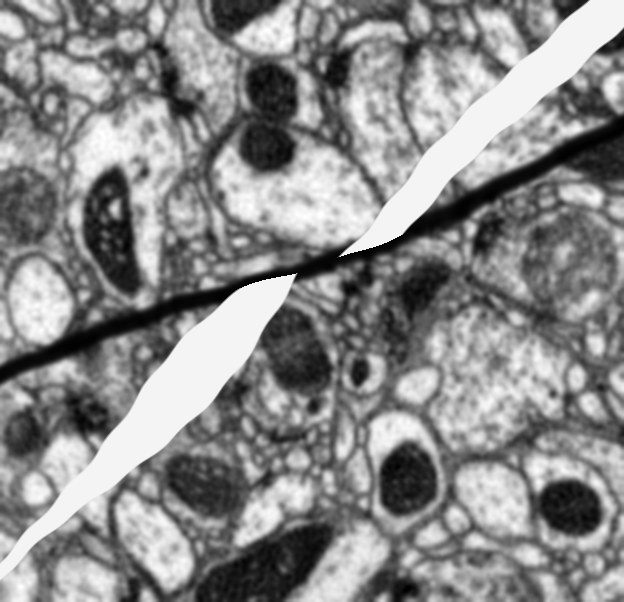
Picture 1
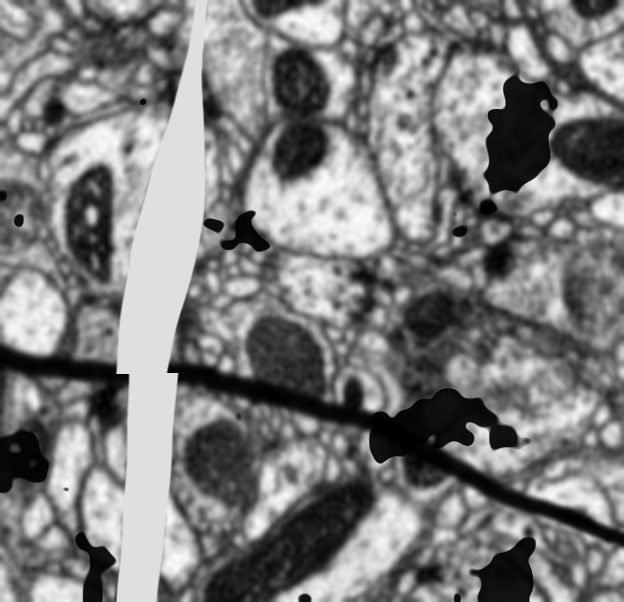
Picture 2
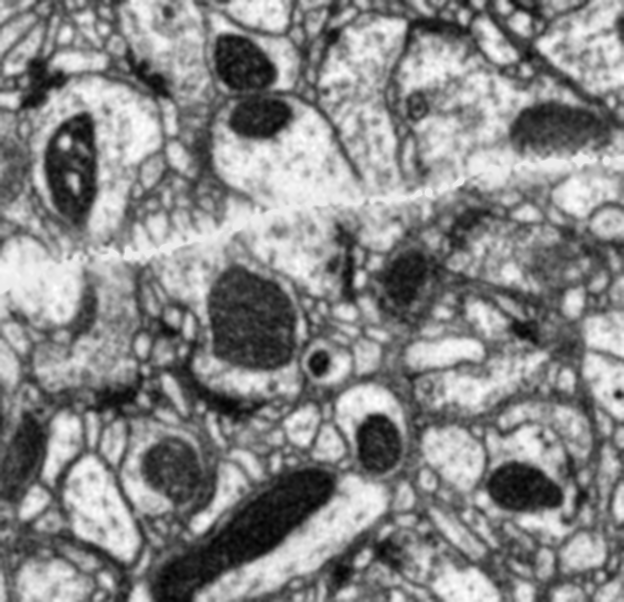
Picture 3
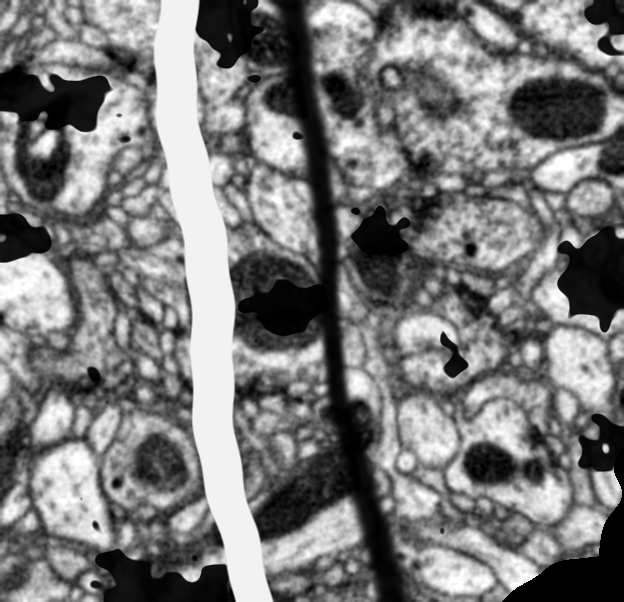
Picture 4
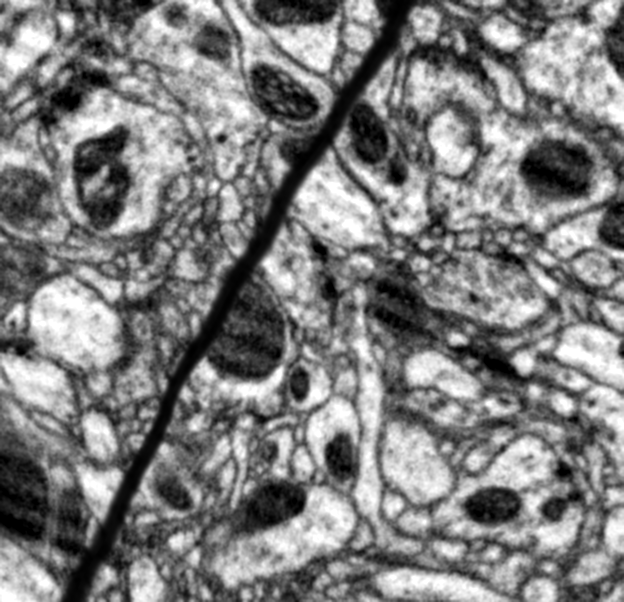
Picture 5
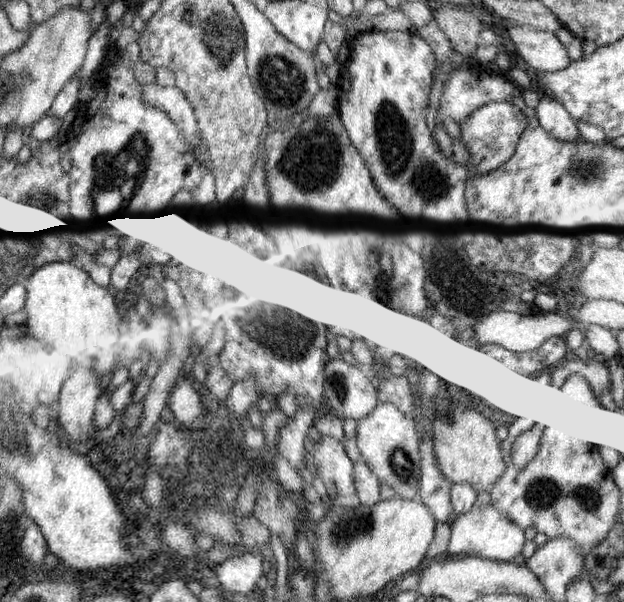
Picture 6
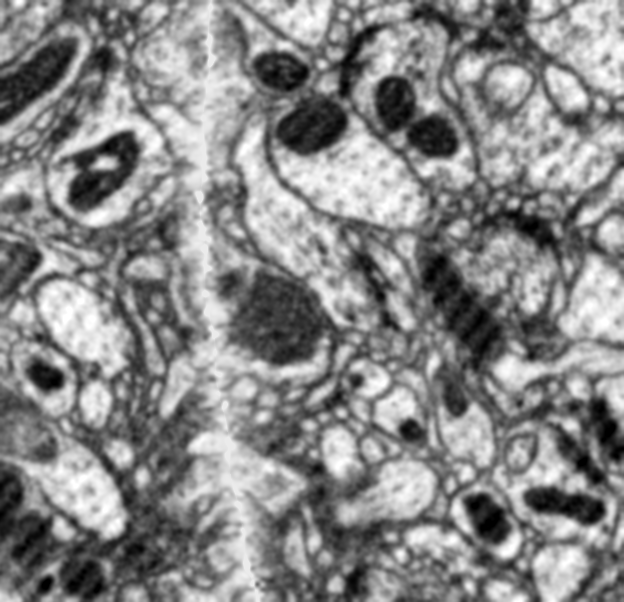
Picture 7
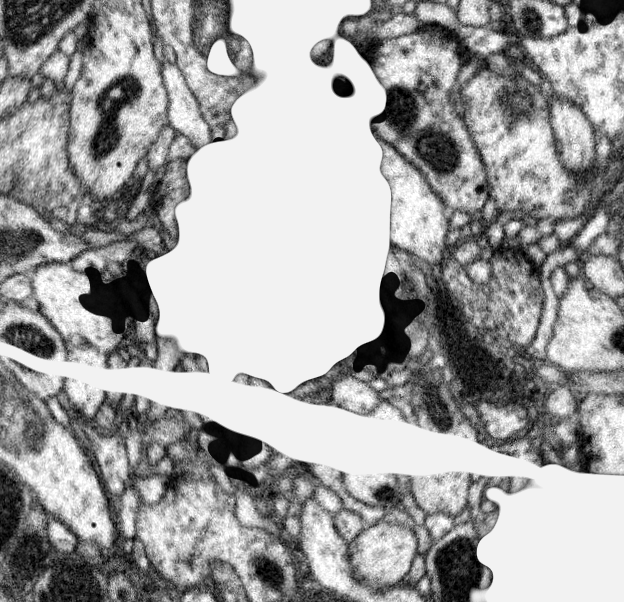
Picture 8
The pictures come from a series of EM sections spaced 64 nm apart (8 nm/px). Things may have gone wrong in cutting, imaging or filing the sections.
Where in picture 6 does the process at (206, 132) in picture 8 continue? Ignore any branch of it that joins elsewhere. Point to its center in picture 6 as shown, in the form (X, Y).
(171, 99)

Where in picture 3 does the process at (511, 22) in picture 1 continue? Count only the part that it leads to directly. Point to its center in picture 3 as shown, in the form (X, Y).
(493, 43)

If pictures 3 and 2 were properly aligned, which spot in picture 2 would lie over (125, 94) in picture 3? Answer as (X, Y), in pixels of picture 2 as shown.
(151, 129)

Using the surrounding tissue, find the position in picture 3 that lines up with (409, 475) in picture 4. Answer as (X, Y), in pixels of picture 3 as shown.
(435, 490)

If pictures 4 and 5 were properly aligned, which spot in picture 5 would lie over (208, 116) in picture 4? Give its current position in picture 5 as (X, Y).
(219, 155)

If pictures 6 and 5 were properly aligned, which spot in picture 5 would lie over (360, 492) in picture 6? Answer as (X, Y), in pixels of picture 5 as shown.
(298, 472)

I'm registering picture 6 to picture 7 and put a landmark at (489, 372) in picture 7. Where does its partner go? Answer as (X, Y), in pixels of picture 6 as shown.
(499, 337)

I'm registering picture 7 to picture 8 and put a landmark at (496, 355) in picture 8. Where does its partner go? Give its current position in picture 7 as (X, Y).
(504, 324)

